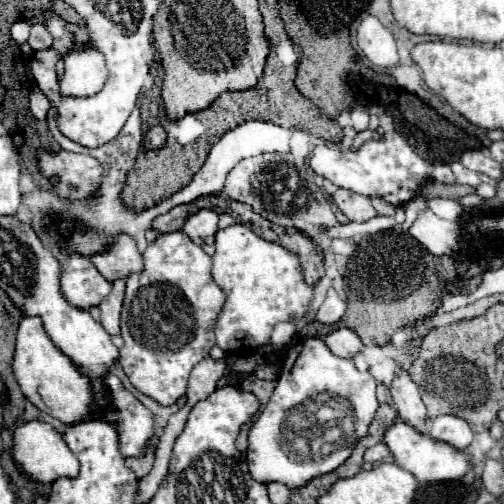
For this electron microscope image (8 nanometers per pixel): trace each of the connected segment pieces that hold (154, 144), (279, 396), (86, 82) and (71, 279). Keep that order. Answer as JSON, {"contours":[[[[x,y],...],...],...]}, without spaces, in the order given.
{"contours":[[[[161,124],[151,126],[145,134],[145,148],[161,148],[165,144],[165,128]]],[[[305,338],[301,342],[291,344],[287,348],[277,388],[263,412],[259,414],[259,418],[249,428],[247,464],[253,480],[265,484],[281,482],[287,488],[299,488],[299,484],[307,484],[307,480],[333,472],[337,466],[341,466],[351,456],[357,440],[367,434],[367,428],[379,408],[379,402],[375,398],[375,386],[377,382],[369,372],[359,372],[351,360],[335,356],[321,338]]],[[[67,22],[67,30],[71,32],[73,40],[83,46],[73,48],[63,56],[67,78],[63,78],[59,84],[61,96],[93,96],[105,86],[107,80],[105,58],[89,42],[87,26]]],[[[73,254],[61,274],[61,290],[73,306],[87,310],[97,306],[107,292],[111,292],[111,282],[99,274],[89,258]]]]}

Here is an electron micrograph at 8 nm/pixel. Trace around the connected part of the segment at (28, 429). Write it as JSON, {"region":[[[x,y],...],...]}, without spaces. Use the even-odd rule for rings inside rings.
{"region":[[[29,420],[11,432],[11,454],[15,464],[19,466],[21,474],[29,476],[35,482],[41,484],[53,484],[59,478],[77,478],[79,476],[79,460],[77,456],[69,450],[65,440],[61,438],[61,432],[55,430],[49,422],[43,420]]]}

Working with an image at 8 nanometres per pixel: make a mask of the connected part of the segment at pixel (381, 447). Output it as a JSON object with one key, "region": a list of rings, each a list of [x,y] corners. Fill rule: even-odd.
{"region":[[[375,444],[365,452],[365,462],[377,464],[377,462],[383,462],[385,458],[389,458],[389,456],[391,456],[391,452],[389,452],[389,448],[385,444]]]}

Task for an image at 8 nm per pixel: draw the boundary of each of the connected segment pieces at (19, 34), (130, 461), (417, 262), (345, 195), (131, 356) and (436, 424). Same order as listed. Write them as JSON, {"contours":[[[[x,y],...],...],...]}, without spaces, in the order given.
{"contours":[[[[15,22],[11,26],[11,38],[17,42],[17,44],[23,44],[27,42],[29,38],[29,30],[31,30],[31,24],[29,22]]],[[[153,438],[153,440],[151,440],[151,444],[149,444],[149,448],[147,448],[147,454],[145,454],[143,458],[127,458],[127,460],[125,460],[125,464],[135,472],[137,478],[143,478],[143,476],[149,474],[149,470],[151,470],[151,466],[153,466],[153,456],[155,456],[155,448],[157,448],[157,440],[159,440],[159,438]]],[[[385,230],[365,238],[351,256],[343,280],[347,278],[347,314],[337,326],[351,328],[363,344],[383,346],[397,328],[411,320],[427,316],[439,306],[439,290],[443,282],[457,278],[455,258],[435,258],[409,232]]],[[[337,188],[331,194],[333,204],[337,204],[337,208],[351,220],[351,222],[365,222],[371,220],[375,216],[375,208],[371,204],[371,200],[367,196],[359,196],[351,190],[345,188]]],[[[185,232],[159,234],[155,242],[143,252],[143,270],[127,278],[127,292],[121,312],[121,336],[125,340],[119,350],[119,364],[125,370],[129,382],[145,396],[151,396],[161,406],[171,406],[185,394],[191,368],[209,356],[209,348],[215,344],[211,330],[215,316],[225,304],[225,292],[215,284],[211,276],[211,256],[203,252]]],[[[443,414],[431,420],[429,434],[435,436],[437,440],[451,440],[455,448],[467,448],[473,440],[473,430],[467,424],[467,420],[453,416],[453,414]]]]}

